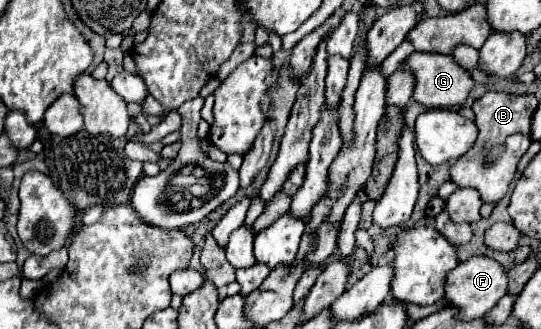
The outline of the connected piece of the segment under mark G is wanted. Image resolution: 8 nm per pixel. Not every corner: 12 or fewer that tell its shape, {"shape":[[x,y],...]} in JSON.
{"shape":[[414,51],[414,101],[464,105],[474,79],[452,55]]}

